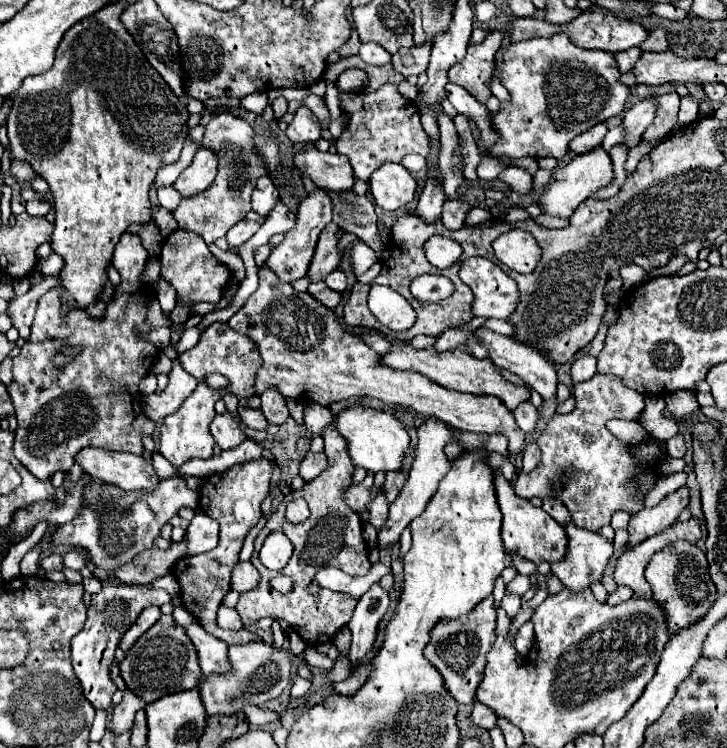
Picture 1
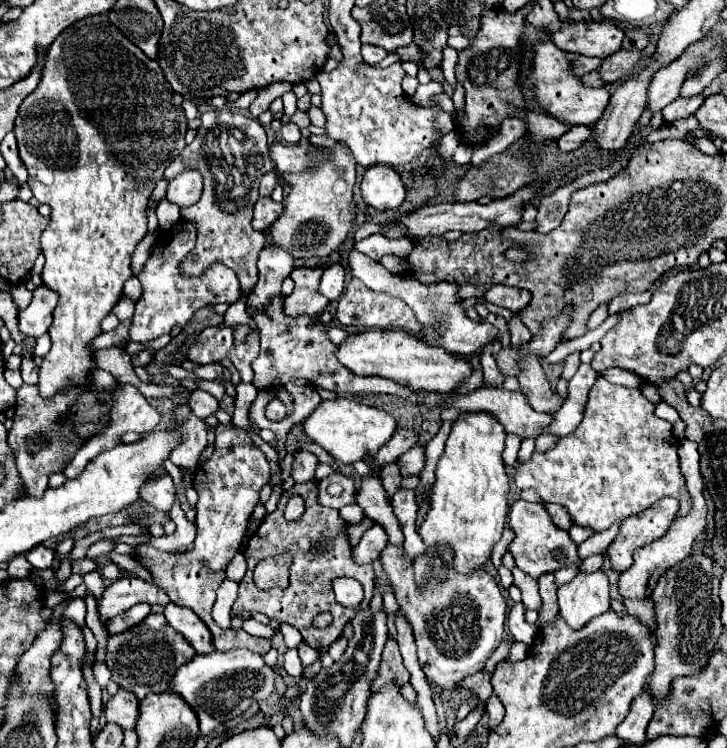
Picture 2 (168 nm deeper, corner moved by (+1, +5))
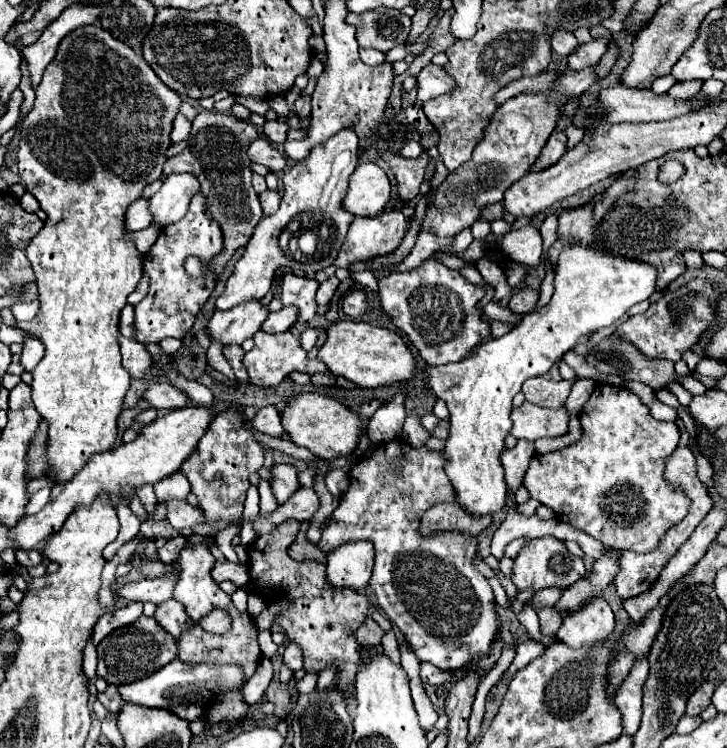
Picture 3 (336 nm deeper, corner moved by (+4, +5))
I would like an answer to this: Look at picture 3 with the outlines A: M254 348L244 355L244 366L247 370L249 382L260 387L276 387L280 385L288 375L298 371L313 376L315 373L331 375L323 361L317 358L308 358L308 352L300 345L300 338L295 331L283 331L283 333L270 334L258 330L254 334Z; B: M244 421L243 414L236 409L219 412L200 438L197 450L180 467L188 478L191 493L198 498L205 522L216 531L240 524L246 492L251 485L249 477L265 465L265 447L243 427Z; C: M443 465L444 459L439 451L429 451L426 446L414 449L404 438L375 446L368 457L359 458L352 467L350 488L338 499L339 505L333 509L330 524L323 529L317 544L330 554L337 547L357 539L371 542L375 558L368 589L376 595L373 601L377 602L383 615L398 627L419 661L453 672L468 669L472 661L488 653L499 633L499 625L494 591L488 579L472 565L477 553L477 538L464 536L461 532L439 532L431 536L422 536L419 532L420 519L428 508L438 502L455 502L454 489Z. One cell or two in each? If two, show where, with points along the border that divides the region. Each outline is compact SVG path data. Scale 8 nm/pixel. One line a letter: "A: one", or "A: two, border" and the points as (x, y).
A: one
B: one
C: one

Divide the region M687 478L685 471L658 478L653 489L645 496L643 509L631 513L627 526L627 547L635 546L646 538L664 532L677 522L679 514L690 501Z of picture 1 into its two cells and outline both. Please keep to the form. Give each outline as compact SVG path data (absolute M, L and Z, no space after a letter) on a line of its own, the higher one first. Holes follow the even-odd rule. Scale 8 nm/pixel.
M685 471L676 472L664 477L660 476L653 489L646 494L643 508L656 506L662 498L665 498L674 491L676 492L678 488L686 486L687 478L688 476Z
M682 486L676 492L662 498L656 506L631 513L627 526L629 532L627 547L635 546L642 540L664 532L673 526L677 522L679 514L688 506L689 501L690 490L688 486Z

